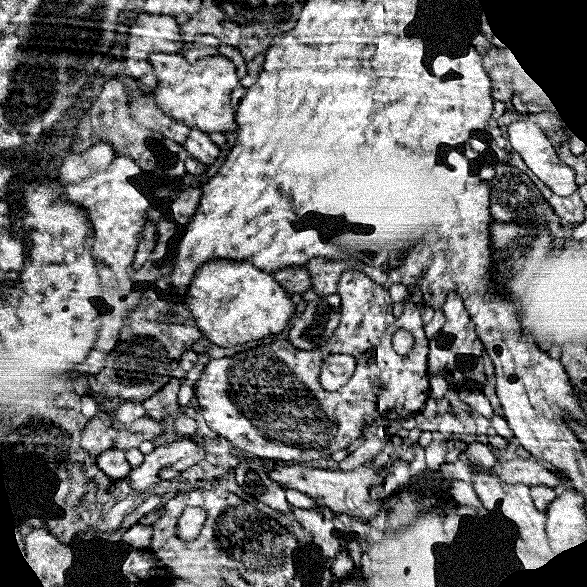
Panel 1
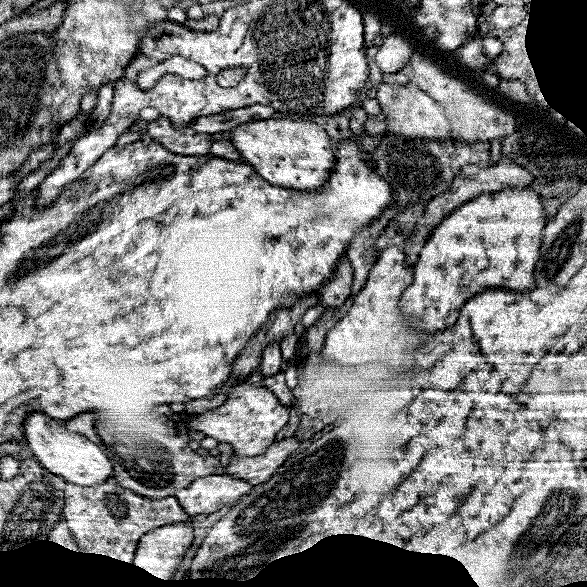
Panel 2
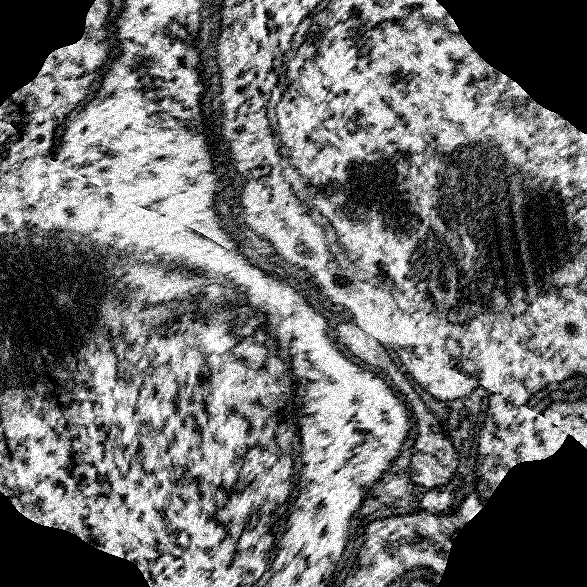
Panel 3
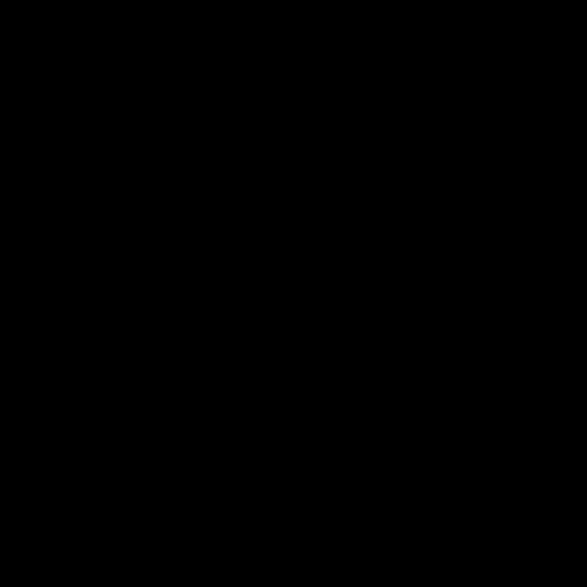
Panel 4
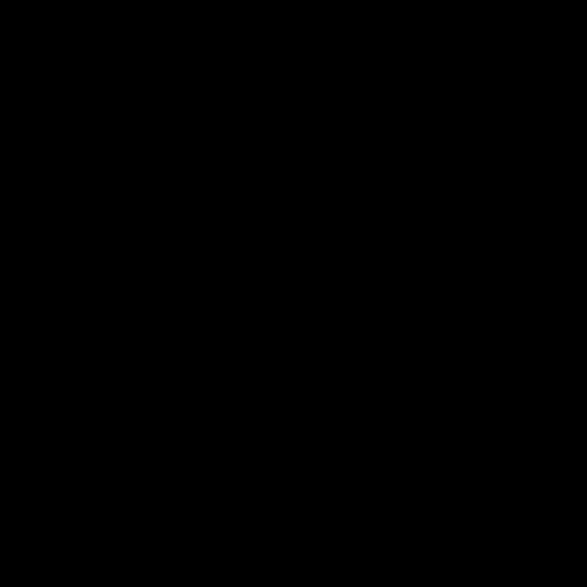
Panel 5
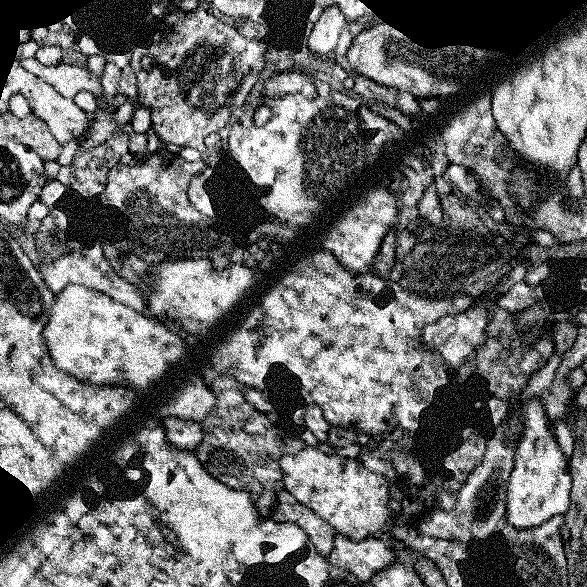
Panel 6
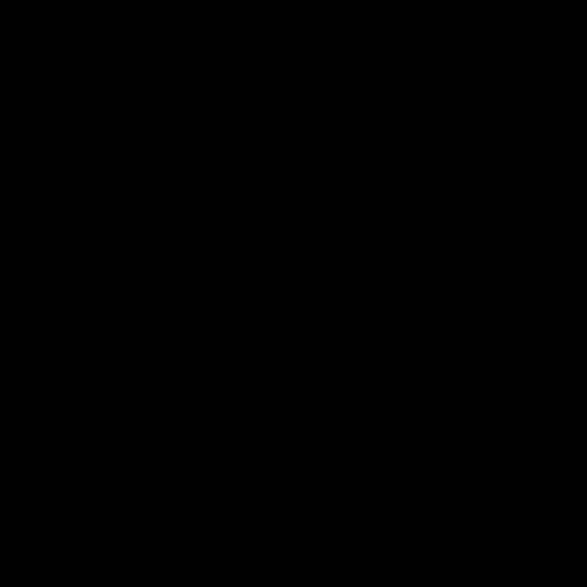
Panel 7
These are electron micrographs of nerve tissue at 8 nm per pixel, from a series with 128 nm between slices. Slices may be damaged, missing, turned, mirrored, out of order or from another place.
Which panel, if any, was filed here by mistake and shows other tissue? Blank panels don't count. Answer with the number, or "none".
3

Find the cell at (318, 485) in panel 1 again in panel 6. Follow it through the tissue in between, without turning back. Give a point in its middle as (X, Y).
(465, 57)

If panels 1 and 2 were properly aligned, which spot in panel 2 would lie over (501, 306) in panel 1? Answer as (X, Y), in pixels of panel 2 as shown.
(28, 48)

